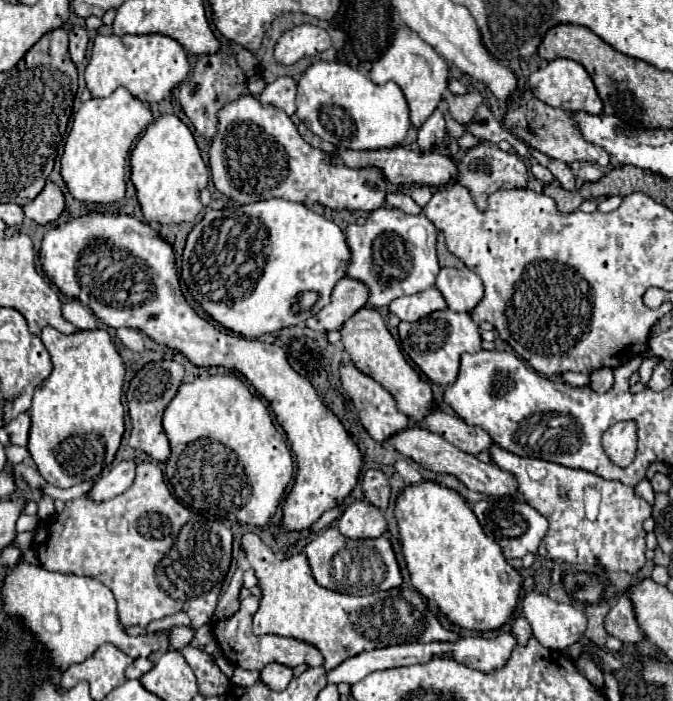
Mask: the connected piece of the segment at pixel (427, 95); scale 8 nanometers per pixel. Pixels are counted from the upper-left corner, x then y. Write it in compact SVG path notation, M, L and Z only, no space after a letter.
M400 26L396 28L388 50L382 54L380 60L374 62L370 80L376 84L388 82L388 80L398 82L410 106L410 120L418 128L436 110L438 102L442 100L442 94L448 88L448 72L450 72L448 62L442 56L438 56L432 46L422 42L422 38L418 38L418 34L408 26Z

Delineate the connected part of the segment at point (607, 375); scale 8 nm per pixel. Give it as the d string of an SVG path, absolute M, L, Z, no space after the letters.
M600 368L596 372L590 374L590 386L596 390L596 392L608 392L614 384L614 374L612 374L612 368Z

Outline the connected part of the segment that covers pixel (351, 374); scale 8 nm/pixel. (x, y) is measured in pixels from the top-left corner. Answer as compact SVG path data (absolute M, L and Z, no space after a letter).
M342 362L340 364L340 380L342 380L344 390L352 398L354 408L358 410L358 418L360 418L362 426L368 430L368 434L376 442L384 444L386 438L390 438L390 434L396 434L398 430L404 430L406 426L410 426L410 418L404 416L402 412L398 412L396 400L392 398L392 394L382 384L378 384L374 378L370 378L364 372L360 372L352 362Z

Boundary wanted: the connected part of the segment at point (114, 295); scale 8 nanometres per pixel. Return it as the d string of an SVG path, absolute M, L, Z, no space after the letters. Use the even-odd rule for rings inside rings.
M92 212L82 218L74 218L46 232L42 240L42 248L40 248L40 262L46 276L60 288L64 296L80 298L80 302L90 306L92 312L98 316L98 320L102 320L106 326L136 328L144 332L146 336L150 336L154 342L182 352L196 366L234 368L252 382L252 386L270 402L276 414L276 420L284 428L290 448L298 460L294 486L290 494L286 496L286 502L282 508L284 530L300 532L300 530L310 528L326 510L332 510L338 504L342 504L342 500L352 492L362 468L362 454L358 446L352 442L352 438L348 436L348 432L344 430L344 426L340 424L340 420L334 416L334 412L322 404L312 384L288 364L286 352L280 346L266 344L254 338L228 334L216 328L210 320L198 316L198 312L190 306L190 302L182 294L172 246L164 242L146 222L140 222L126 214L110 216L110 214L98 214L98 212ZM74 224L100 224L100 226L86 228L84 238L78 238L80 232L76 230Z

